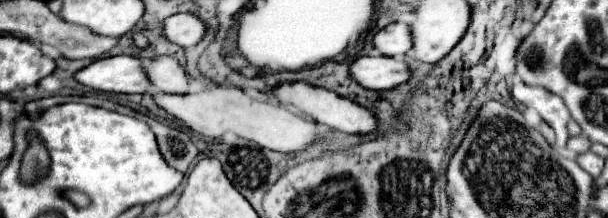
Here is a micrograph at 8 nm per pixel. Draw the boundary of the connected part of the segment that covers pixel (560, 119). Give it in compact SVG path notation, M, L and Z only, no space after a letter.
M518 81L512 87L512 97L514 97L514 101L536 109L542 115L542 119L556 131L558 145L560 147L566 145L566 141L568 141L566 123L570 121L570 115L568 115L564 101L558 95L550 93L544 87L530 87L530 85Z

